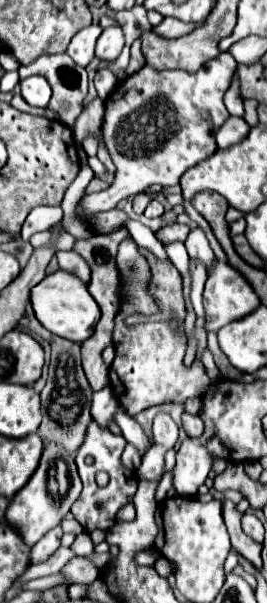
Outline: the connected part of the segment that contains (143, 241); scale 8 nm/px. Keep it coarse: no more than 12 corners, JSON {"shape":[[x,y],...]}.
{"shape":[[128,218],[130,230],[138,246],[148,248],[160,260],[168,258],[162,242],[150,228]]}

